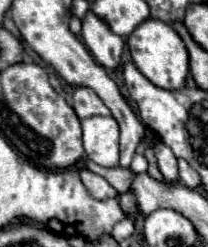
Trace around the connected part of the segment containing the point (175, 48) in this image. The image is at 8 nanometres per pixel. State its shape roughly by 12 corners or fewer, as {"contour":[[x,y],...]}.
{"contour":[[168,23],[128,37],[134,65],[162,89],[188,77],[188,49]]}

